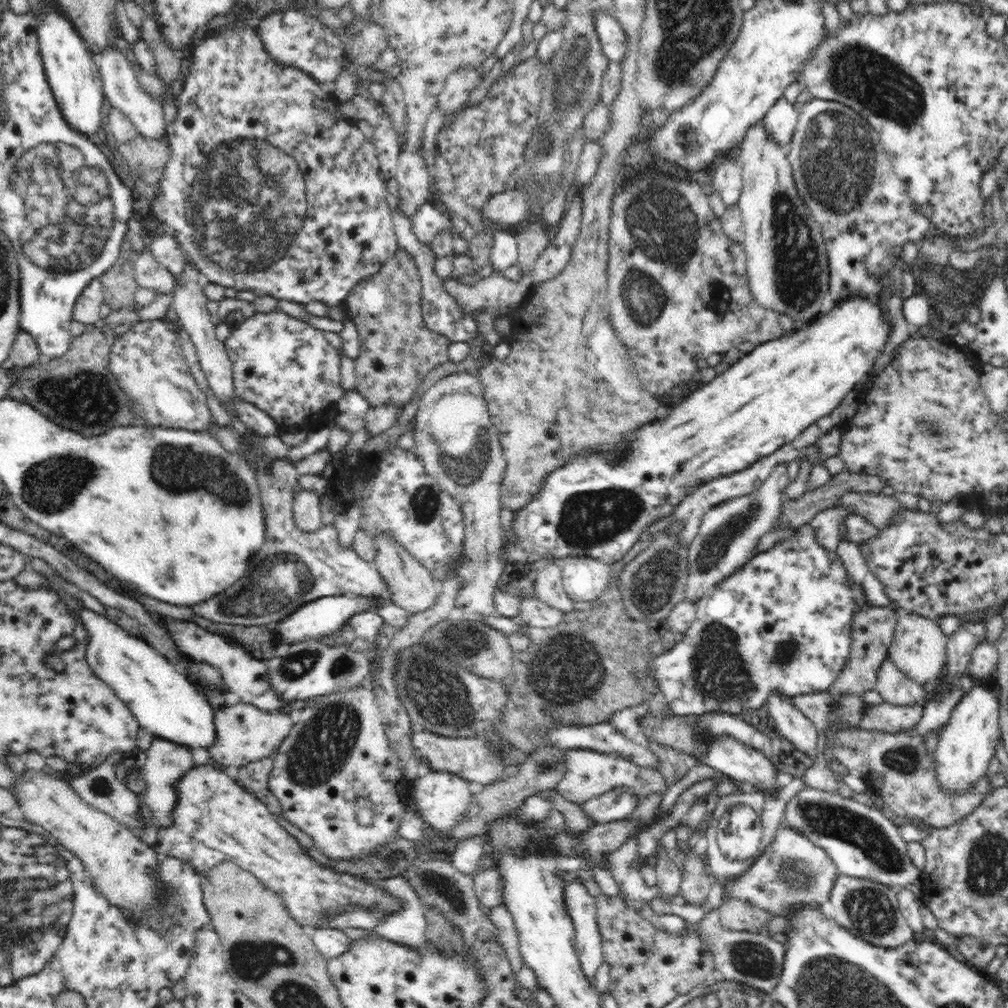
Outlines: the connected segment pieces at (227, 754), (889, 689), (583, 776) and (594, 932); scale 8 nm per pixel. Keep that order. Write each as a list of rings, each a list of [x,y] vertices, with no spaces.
[[[233,700],[228,705],[218,708],[214,713],[216,740],[208,748],[209,756],[222,766],[228,766],[233,771],[248,763],[272,757],[280,743],[292,728],[288,714],[272,714],[256,710],[256,706]]]
[[[889,657],[882,661],[879,669],[875,690],[884,701],[898,706],[912,703],[924,706],[930,700],[929,689],[906,677]]]
[[[568,749],[564,752],[564,763],[566,763],[566,772],[564,778],[555,786],[555,791],[563,796],[567,801],[582,804],[587,800],[596,798],[617,786],[627,786],[638,802],[652,793],[664,793],[672,784],[666,784],[662,774],[657,768],[648,768],[647,766],[638,766],[630,762],[621,754],[606,754],[594,750]]]
[[[576,878],[565,884],[565,904],[574,923],[576,949],[582,972],[595,987],[596,970],[604,959],[595,898],[588,893],[582,880]]]

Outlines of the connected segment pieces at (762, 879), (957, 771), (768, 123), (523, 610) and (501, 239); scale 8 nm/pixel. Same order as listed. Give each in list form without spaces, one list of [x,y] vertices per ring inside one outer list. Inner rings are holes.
[[[781,825],[761,859],[750,870],[727,885],[724,899],[742,900],[786,918],[804,906],[821,906],[830,900],[830,892],[839,872],[835,862],[809,838],[789,826]]]
[[[974,685],[961,696],[961,701],[952,709],[948,722],[939,734],[934,752],[936,780],[944,791],[963,793],[986,774],[988,763],[994,756],[996,745],[1001,738],[999,719],[999,695],[989,686]]]
[[[784,97],[779,98],[763,117],[766,133],[780,145],[788,145],[794,136],[799,108]]]
[[[523,596],[519,599],[517,620],[524,625],[537,626],[543,629],[554,627],[566,620],[565,612],[548,606],[538,597]]]
[[[498,228],[489,252],[489,265],[497,274],[503,274],[509,266],[517,264],[518,251],[515,230]]]

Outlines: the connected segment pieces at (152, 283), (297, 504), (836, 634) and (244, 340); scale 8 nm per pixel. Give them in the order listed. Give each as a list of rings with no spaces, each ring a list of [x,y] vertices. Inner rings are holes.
[[[144,249],[135,256],[133,269],[135,270],[135,280],[141,291],[152,289],[156,291],[156,294],[166,294],[176,290],[175,275],[166,267],[161,266],[149,249]]]
[[[302,489],[294,493],[293,511],[295,524],[303,532],[316,532],[323,526],[320,495],[315,491]]]
[[[807,524],[803,528],[793,530],[793,534],[788,539],[776,543],[761,553],[758,552],[754,558],[748,561],[746,566],[742,566],[740,570],[736,570],[734,574],[724,578],[720,584],[716,584],[714,589],[696,602],[696,620],[685,633],[680,635],[680,639],[670,650],[652,658],[649,663],[649,676],[651,676],[654,684],[659,687],[660,697],[672,710],[672,714],[680,716],[700,716],[710,711],[724,711],[740,716],[744,709],[761,708],[772,691],[778,691],[778,693],[792,698],[793,696],[800,696],[800,694],[827,690],[844,668],[850,650],[852,617],[864,605],[868,605],[868,602],[861,584],[856,584],[852,580],[836,550],[828,552],[816,543],[816,533]]]
[[[280,310],[272,311],[268,314],[254,313],[252,316],[246,317],[242,323],[235,325],[231,335],[225,338],[226,350],[230,361],[232,361],[232,376],[234,377],[234,387],[237,397],[243,402],[248,402],[260,408],[263,412],[266,412],[279,426],[282,424],[300,424],[300,422],[308,420],[310,416],[322,416],[326,410],[330,410],[332,406],[336,406],[342,399],[342,396],[346,394],[346,390],[342,388],[342,382],[340,381],[340,351],[336,350],[336,348],[326,340],[324,335],[325,331],[314,328],[306,321],[298,320]]]

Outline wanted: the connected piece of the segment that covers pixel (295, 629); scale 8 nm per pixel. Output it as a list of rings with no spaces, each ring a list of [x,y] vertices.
[[[350,593],[336,596],[322,596],[322,598],[316,598],[310,604],[300,606],[294,614],[290,614],[286,620],[282,620],[278,624],[278,632],[274,632],[274,636],[280,634],[282,642],[288,642],[288,644],[300,642],[304,638],[322,638],[341,628],[356,613],[375,610],[384,601],[385,598],[384,600],[381,600],[381,598],[367,598],[367,596],[364,598],[363,596],[355,596]]]

